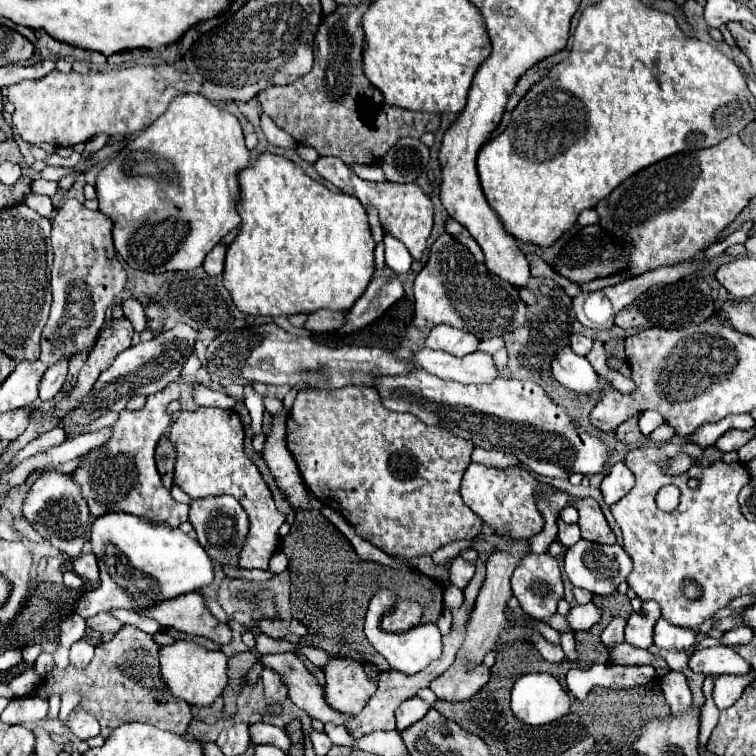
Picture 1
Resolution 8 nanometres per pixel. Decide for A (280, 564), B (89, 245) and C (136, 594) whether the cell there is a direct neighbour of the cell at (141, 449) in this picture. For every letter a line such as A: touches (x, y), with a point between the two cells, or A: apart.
A: apart
B: apart
C: touches (139, 517)

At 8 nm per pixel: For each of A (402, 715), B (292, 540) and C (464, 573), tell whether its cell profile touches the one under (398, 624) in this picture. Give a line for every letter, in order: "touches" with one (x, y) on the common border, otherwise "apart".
A: apart
B: touches (422, 607)
C: apart

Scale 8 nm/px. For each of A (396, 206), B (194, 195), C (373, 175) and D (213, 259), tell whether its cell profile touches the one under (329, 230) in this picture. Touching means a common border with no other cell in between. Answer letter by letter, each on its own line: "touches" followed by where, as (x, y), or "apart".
A: touches (356, 198)
B: touches (239, 192)
C: apart
D: touches (226, 251)

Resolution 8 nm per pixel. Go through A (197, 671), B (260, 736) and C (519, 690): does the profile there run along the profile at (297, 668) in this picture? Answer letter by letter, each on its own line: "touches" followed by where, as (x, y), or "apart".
A: apart
B: apart
C: apart

